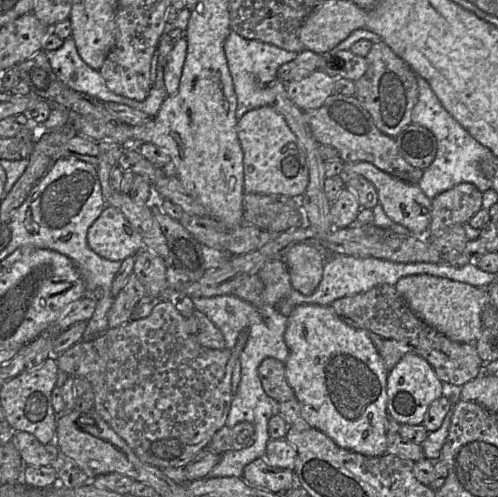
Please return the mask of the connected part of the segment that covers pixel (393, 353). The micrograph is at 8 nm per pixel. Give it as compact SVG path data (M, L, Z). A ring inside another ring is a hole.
M380 284L369 291L353 296L346 296L333 301L330 305L337 316L347 325L366 331L373 345L383 360L389 372L399 360L408 353L414 353L424 358L433 368L441 382L462 386L482 373L482 364L475 343L456 342L438 332L418 318L410 309L406 301L398 294L395 285Z

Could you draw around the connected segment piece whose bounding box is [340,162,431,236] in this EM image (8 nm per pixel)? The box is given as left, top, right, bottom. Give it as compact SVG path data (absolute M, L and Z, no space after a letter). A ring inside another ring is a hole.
M368 162L344 163L340 177L360 175L371 182L378 195L378 203L384 213L395 223L407 228L415 236L425 236L431 221L431 199L416 184L406 183Z

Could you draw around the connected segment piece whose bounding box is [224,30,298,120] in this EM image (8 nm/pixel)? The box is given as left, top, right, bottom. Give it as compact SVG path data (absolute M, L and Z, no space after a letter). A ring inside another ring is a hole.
M231 30L224 43L224 53L233 80L237 97L236 117L239 120L246 112L262 106L272 106L272 89L269 82L278 78L278 69L293 61L298 53L287 51L273 44L246 39Z

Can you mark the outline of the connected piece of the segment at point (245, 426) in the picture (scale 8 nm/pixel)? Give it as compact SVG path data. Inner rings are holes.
M247 421L239 422L233 427L225 425L212 437L208 446L219 455L241 450L252 444L254 433L254 425Z

